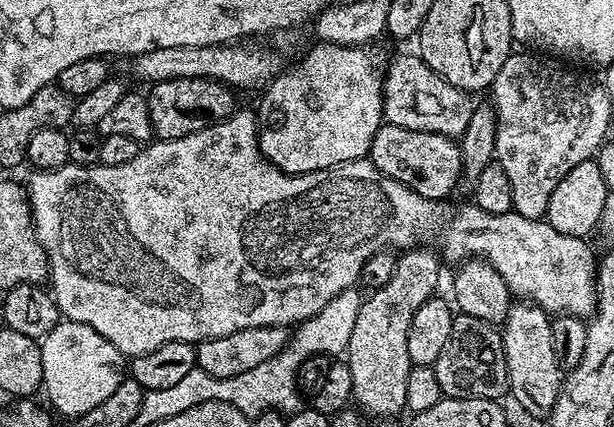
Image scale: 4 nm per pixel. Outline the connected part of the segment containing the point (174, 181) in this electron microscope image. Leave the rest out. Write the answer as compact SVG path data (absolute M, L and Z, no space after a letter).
M244 107L237 108L235 113L231 113L229 117L224 117L220 121L216 121L210 127L206 127L202 131L194 131L185 137L178 139L170 139L169 141L161 141L159 139L153 140L151 143L145 144L141 148L138 155L134 155L134 159L130 159L130 163L122 163L122 167L110 167L109 165L73 165L71 163L64 165L61 169L42 169L31 174L33 177L26 181L26 188L28 190L28 202L32 208L32 225L36 229L38 239L42 243L42 247L48 256L48 281L50 282L50 292L52 298L56 300L56 305L60 308L61 318L77 321L78 323L88 324L102 335L103 339L108 339L114 347L118 347L118 351L124 354L125 358L131 359L138 355L146 355L150 351L154 351L158 347L162 347L162 343L174 343L175 341L191 341L193 343L198 341L205 341L206 339L214 339L222 335L234 335L234 331L242 331L246 327L274 327L275 325L283 325L285 327L299 326L301 321L309 321L314 315L318 315L318 311L322 311L322 307L326 307L326 303L330 303L330 299L334 299L334 295L338 295L342 291L353 288L359 282L360 272L366 259L370 259L370 255L375 253L382 253L388 251L403 251L413 247L424 247L429 243L435 243L438 246L438 253L445 262L456 261L455 263L463 263L469 259L479 259L490 263L490 267L494 267L494 271L498 271L498 275L502 275L502 279L506 279L506 287L517 298L523 299L528 303L535 303L549 315L567 315L570 317L579 317L581 319L591 318L596 311L596 270L598 268L597 254L592 254L592 249L588 246L589 242L582 237L575 237L574 235L562 235L562 231L554 231L554 227L550 227L550 223L546 219L538 217L523 217L516 212L503 213L502 215L490 215L490 211L482 211L474 203L468 205L460 205L452 214L444 213L444 205L439 201L431 201L422 195L418 195L414 191L410 191L410 187L406 187L402 183L398 183L394 179L390 179L386 175L382 175L382 171L378 171L378 167L374 167L371 159L361 159L358 161L351 161L350 163L342 163L335 165L329 169L322 171L314 171L313 173L283 173L278 167L274 167L262 155L260 144L256 138L256 113L253 110L244 109Z

